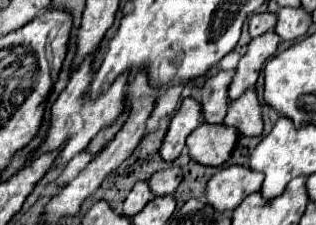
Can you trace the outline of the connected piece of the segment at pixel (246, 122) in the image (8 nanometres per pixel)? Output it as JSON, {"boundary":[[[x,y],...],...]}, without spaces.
{"boundary":[[[248,89],[236,101],[230,101],[224,125],[236,127],[242,135],[260,135],[264,129],[262,109],[256,95],[256,89]]]}

